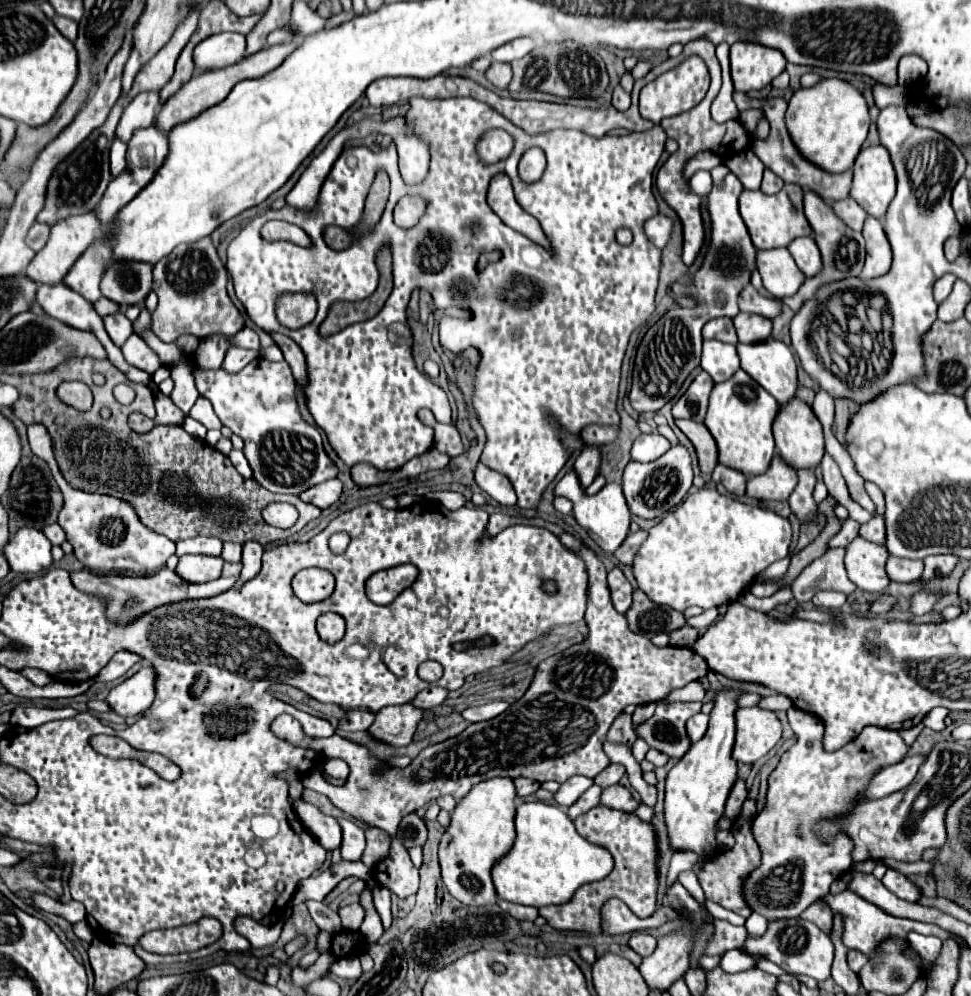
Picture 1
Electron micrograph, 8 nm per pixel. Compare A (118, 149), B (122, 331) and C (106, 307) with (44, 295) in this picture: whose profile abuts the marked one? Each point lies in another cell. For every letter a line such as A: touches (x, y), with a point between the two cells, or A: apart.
A: apart
B: touches (108, 333)
C: touches (96, 311)

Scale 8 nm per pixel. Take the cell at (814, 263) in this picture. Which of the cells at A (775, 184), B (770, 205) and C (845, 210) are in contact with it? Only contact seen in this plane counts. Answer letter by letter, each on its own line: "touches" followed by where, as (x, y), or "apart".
A: apart
B: touches (798, 237)
C: apart

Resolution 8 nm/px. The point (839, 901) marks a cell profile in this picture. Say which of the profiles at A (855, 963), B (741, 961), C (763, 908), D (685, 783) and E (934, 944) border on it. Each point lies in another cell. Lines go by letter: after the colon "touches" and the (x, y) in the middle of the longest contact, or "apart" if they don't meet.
A: touches (859, 950)
B: apart
C: touches (823, 895)
D: apart
E: touches (923, 934)

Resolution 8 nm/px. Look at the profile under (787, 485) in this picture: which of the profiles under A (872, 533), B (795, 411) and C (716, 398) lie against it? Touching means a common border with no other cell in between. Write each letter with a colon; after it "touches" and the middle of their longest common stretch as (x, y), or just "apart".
A: apart
B: touches (785, 460)
C: touches (766, 468)

